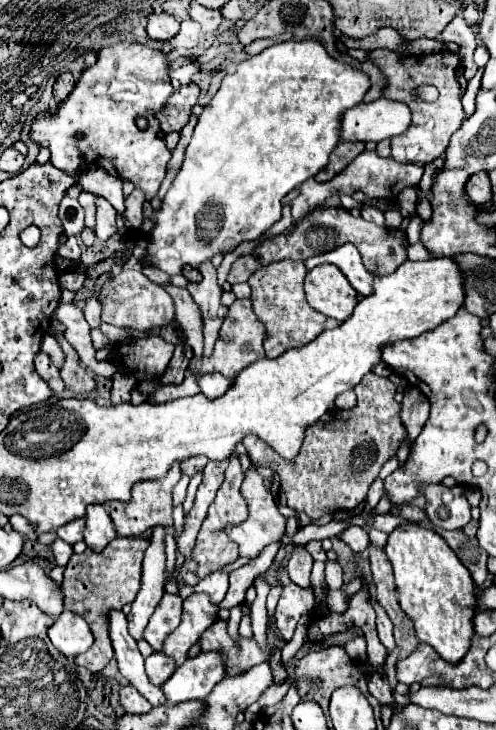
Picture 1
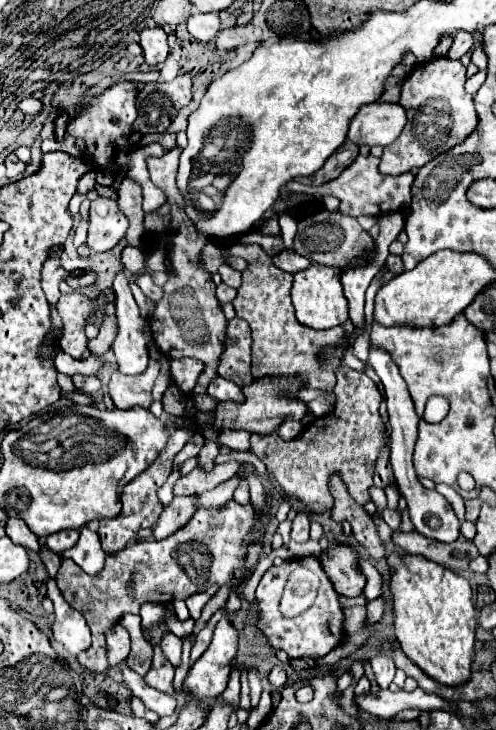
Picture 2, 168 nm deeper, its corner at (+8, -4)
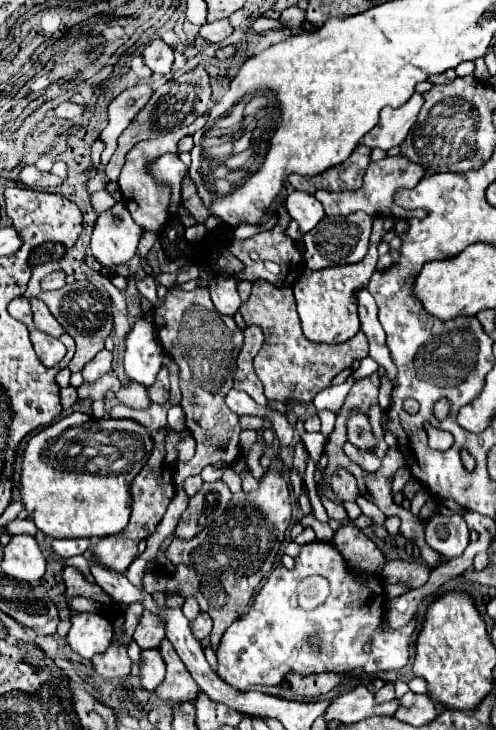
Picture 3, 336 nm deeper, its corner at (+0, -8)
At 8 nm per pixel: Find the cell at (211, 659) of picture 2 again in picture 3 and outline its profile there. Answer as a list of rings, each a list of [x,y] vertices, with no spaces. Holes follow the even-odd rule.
[[[314,540],[302,546],[294,570],[286,570],[284,566],[272,570],[248,614],[224,632],[216,650],[216,674],[226,684],[248,690],[252,684],[280,684],[288,672],[302,676],[314,672],[342,674],[358,666],[364,666],[368,674],[398,670],[408,662],[408,642],[414,632],[414,622],[400,630],[386,630],[382,624],[384,582],[378,578],[356,580],[330,542]],[[310,574],[324,576],[330,582],[330,594],[324,604],[306,612],[298,608],[296,584]],[[364,644],[372,646],[370,654],[362,654]]]

